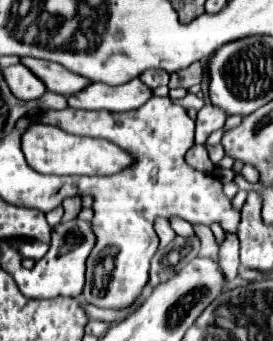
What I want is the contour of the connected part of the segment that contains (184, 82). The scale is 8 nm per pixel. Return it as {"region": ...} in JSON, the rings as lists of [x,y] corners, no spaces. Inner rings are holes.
{"region":[[[191,64],[189,68],[171,74],[169,88],[189,88],[193,84],[201,84],[203,80],[203,64]]]}

